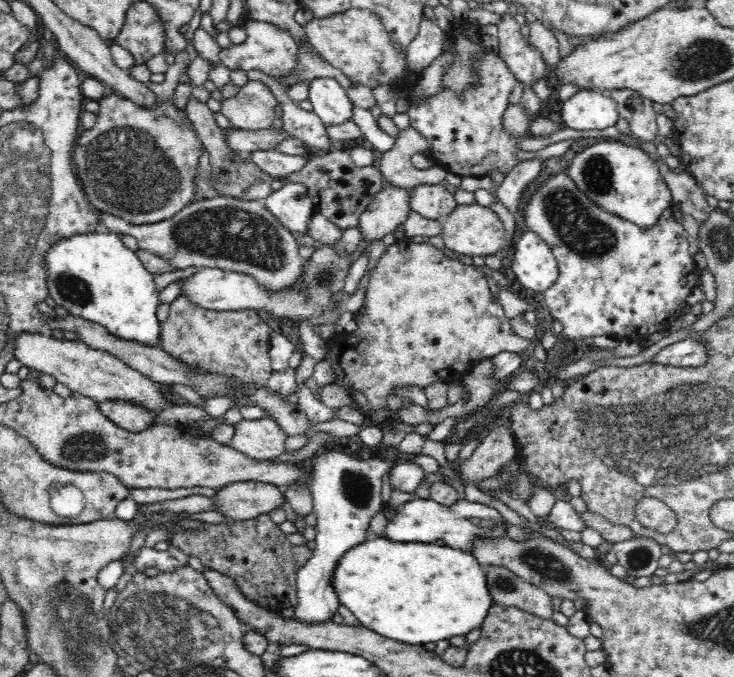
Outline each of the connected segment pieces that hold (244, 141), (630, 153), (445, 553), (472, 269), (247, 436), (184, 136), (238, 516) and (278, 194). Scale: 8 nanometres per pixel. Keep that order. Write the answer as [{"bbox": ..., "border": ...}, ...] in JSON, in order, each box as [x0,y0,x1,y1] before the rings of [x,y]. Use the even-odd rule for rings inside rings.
[{"bbox":[225,128,290,153],"border":[[[271,128],[262,130],[226,129],[225,132],[228,148],[235,152],[244,151],[245,153],[272,150],[279,142],[290,137],[283,128],[279,133],[274,132]]]},{"bbox":[566,140,674,229],"border":[[[622,140],[601,141],[579,152],[566,170],[575,185],[602,210],[650,229],[662,214],[670,213],[674,206],[668,183],[658,165],[642,148]]]},{"bbox":[331,536,494,645],"border":[[[375,536],[347,550],[341,559],[331,581],[339,604],[349,608],[361,626],[398,642],[425,645],[453,636],[465,636],[471,630],[481,628],[489,608],[494,605],[483,566],[472,553],[452,546],[398,542]]]},{"bbox":[326,239,530,410],"border":[[[406,239],[395,242],[390,245],[380,256],[375,268],[371,271],[368,280],[368,286],[365,291],[365,299],[363,307],[356,312],[356,322],[358,328],[354,332],[337,334],[340,346],[327,351],[326,361],[333,366],[333,383],[345,388],[350,395],[353,392],[362,392],[370,404],[369,410],[386,410],[386,396],[394,394],[394,388],[398,386],[419,386],[426,388],[434,382],[450,382],[459,377],[464,377],[465,374],[484,359],[491,359],[492,356],[500,354],[500,352],[512,352],[518,354],[522,350],[526,350],[530,344],[530,339],[520,337],[514,333],[510,327],[510,319],[504,315],[504,309],[498,302],[494,293],[492,281],[488,279],[484,272],[478,269],[477,264],[473,264],[468,260],[461,259],[449,253],[446,250],[438,249],[432,243],[426,241],[423,243],[414,243]]]},{"bbox":[230,417,286,461],"border":[[[268,417],[242,419],[235,425],[230,447],[242,455],[258,461],[272,461],[286,453],[286,439],[278,423]]]},{"bbox":[73,90,204,226],"border":[[[112,90],[99,101],[99,106],[95,125],[81,130],[73,147],[73,168],[91,206],[95,211],[113,214],[134,226],[176,216],[194,199],[198,158],[204,147],[185,111],[177,111],[174,102],[165,101],[157,102],[156,107],[137,106]]]},{"bbox":[212,482,285,521],"border":[[[234,482],[222,487],[212,497],[217,506],[216,512],[236,521],[269,515],[272,510],[281,508],[285,502],[285,494],[276,485],[270,483]]]},{"bbox":[263,182,316,233],"border":[[[286,182],[283,186],[271,193],[263,201],[265,207],[274,214],[274,217],[283,224],[290,232],[302,233],[307,229],[307,222],[311,215],[316,211],[311,197],[310,190],[307,186],[297,182]]]}]

